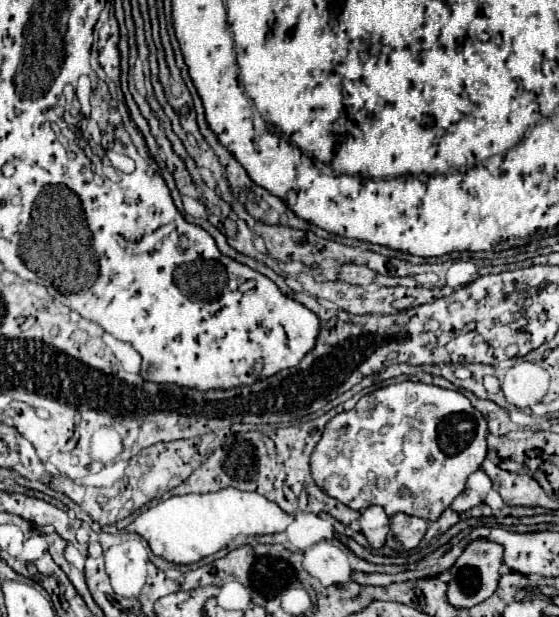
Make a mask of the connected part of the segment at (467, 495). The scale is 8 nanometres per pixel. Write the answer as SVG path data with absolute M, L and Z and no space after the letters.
M477 470L477 472L473 472L469 478L467 478L467 486L465 486L465 490L463 490L463 494L459 494L455 500L453 500L453 504L451 504L451 508L455 510L455 512L467 512L467 510L471 510L473 506L479 506L479 504L483 504L483 500L485 500L485 496L487 496L487 492L491 490L491 480L489 480L489 476L483 472L483 470Z

